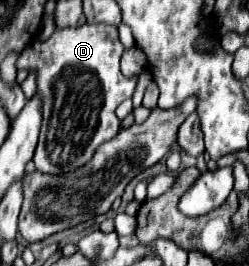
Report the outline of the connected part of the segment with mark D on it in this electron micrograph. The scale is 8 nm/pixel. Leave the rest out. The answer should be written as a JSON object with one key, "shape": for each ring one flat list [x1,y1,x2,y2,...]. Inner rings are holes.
{"shape":[[83,24,75,28,55,30,55,34,45,42,31,42,17,62,17,68,35,70,37,72,37,92,43,96,43,124,39,134,39,144,33,156,35,170,41,174,67,174,81,166,85,166,97,146,115,138,119,132,119,122,115,116,115,108,133,96,135,80,125,78,119,70,119,60,123,54,123,46,117,36,117,26,109,24]]}

